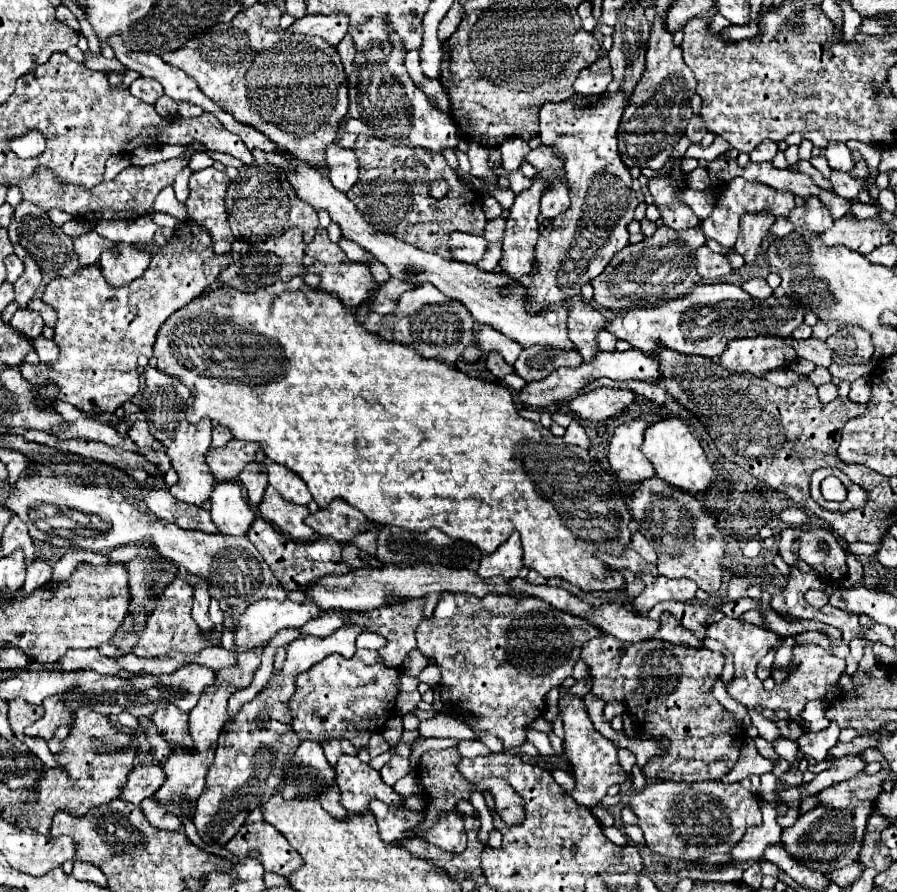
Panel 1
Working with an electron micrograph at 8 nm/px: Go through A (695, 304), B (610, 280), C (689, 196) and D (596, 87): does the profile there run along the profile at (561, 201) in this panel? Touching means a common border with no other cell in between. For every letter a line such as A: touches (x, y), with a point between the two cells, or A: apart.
A: apart
B: apart
C: apart
D: apart

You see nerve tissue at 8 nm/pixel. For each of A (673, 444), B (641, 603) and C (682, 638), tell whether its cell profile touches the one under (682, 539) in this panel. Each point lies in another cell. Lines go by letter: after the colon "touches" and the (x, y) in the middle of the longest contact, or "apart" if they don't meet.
A: touches (673, 485)
B: touches (679, 578)
C: apart

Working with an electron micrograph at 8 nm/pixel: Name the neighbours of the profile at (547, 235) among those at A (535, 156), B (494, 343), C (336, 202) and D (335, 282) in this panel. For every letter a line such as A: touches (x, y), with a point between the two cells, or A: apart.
A: touches (556, 153)
B: apart
C: touches (535, 312)
D: apart

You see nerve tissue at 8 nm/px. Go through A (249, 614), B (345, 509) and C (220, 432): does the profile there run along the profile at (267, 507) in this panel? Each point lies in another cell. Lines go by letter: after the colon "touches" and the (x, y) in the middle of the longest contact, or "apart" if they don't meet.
A: apart
B: touches (309, 525)
C: apart

